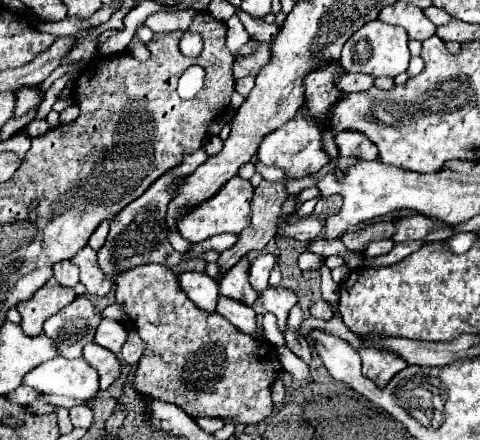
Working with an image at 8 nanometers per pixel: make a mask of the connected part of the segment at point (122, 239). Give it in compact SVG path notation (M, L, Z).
M201 148L191 156L185 156L183 162L175 168L171 168L169 172L165 172L165 176L161 176L159 180L155 180L149 190L145 190L145 194L141 194L137 200L133 200L131 204L127 204L113 220L111 220L111 230L107 236L107 242L99 248L97 252L97 262L99 268L103 270L107 280L115 280L115 276L119 272L143 266L143 264L163 264L163 266L175 266L183 260L183 254L179 254L169 238L167 238L167 224L165 224L165 212L167 212L167 204L171 200L173 194L173 182L177 178L189 176L197 166L201 166L207 160L207 152Z

